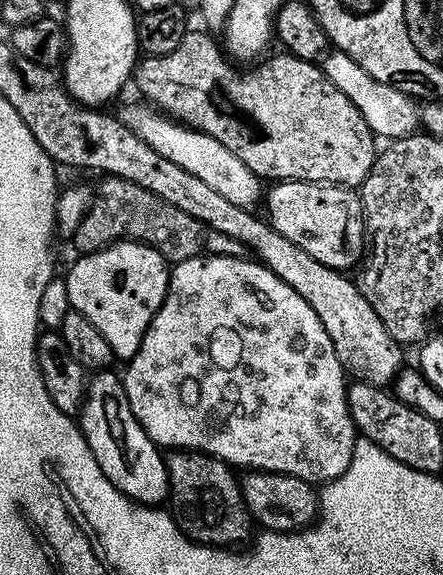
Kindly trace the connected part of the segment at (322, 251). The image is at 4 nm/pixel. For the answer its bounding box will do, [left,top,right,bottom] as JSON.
[264,181,364,271]

